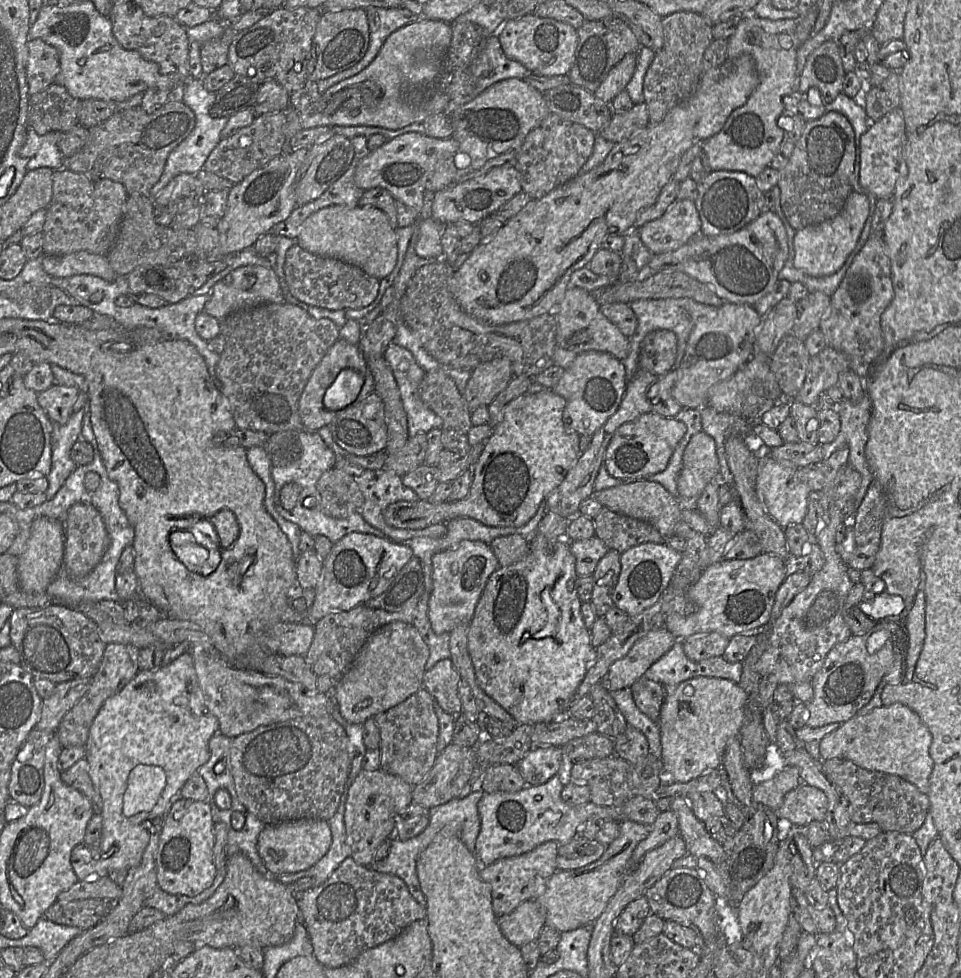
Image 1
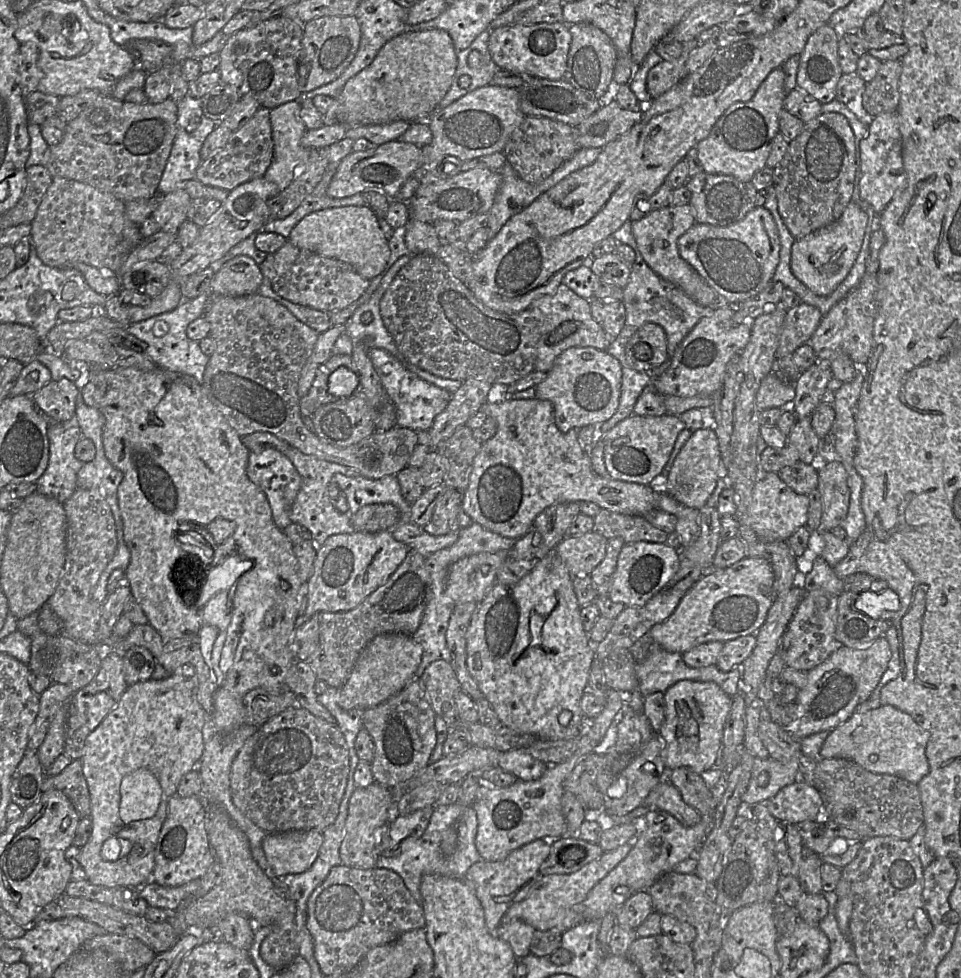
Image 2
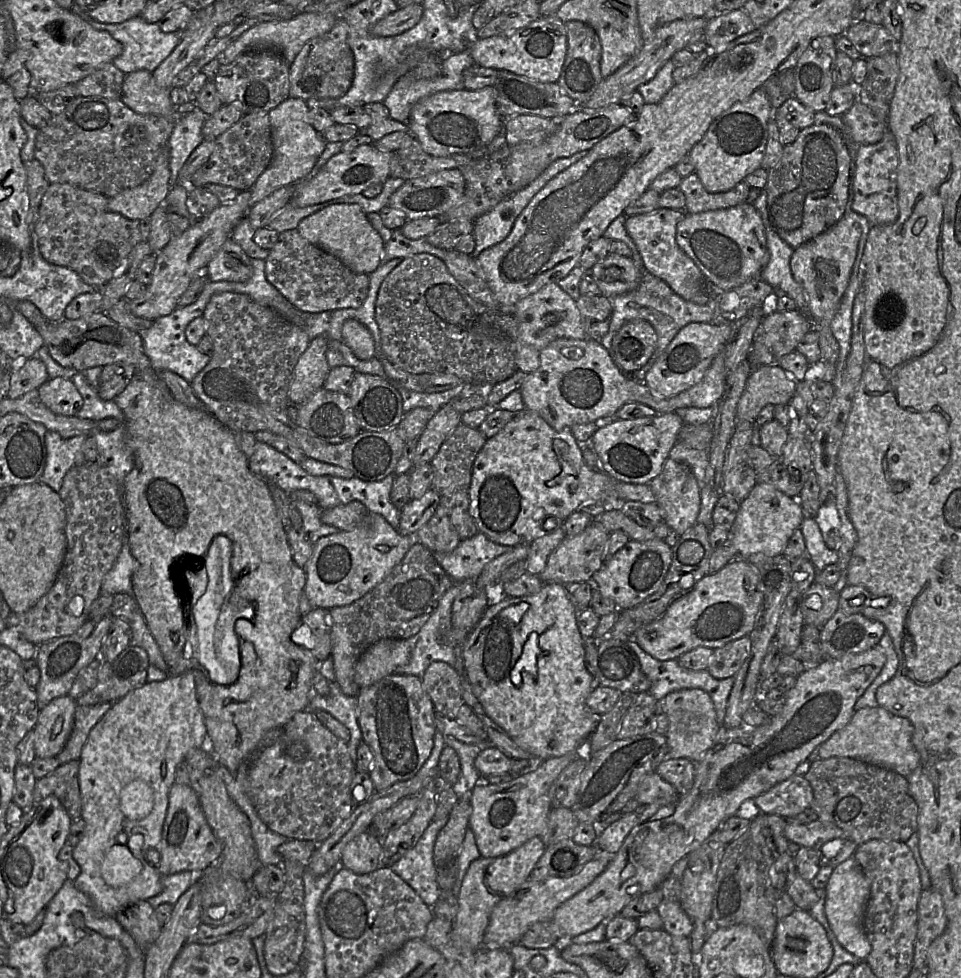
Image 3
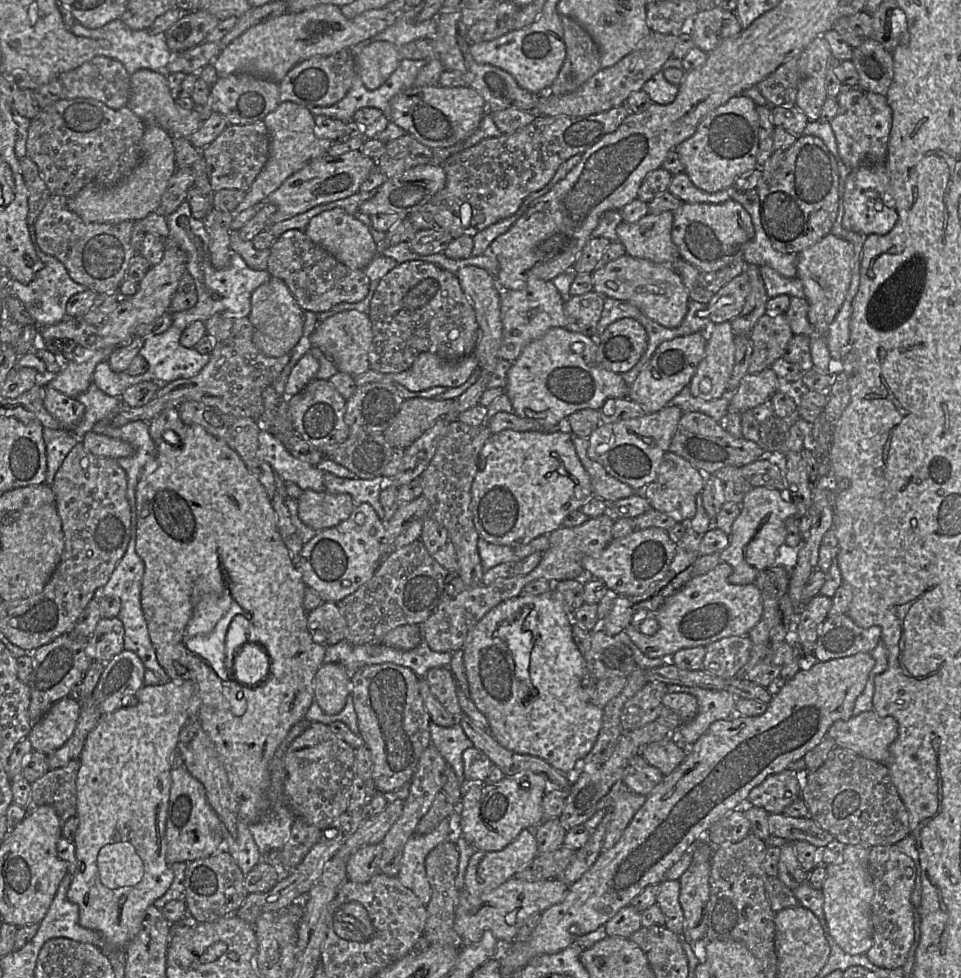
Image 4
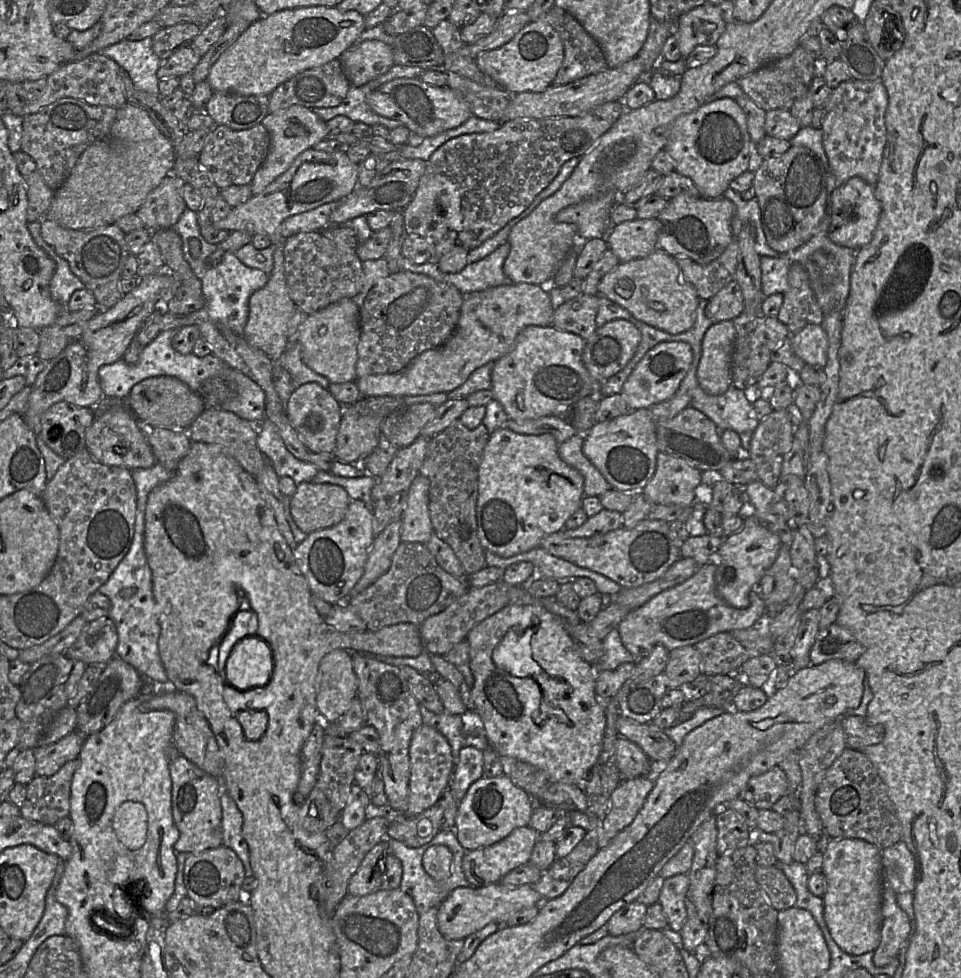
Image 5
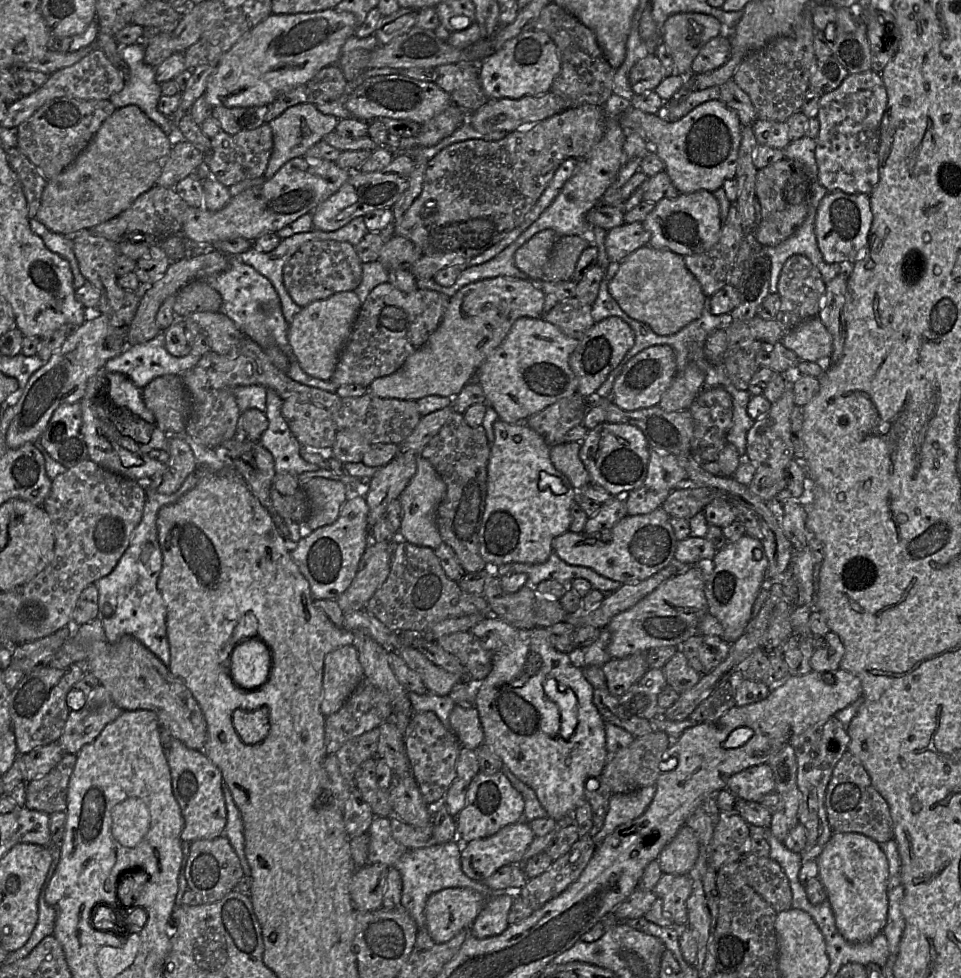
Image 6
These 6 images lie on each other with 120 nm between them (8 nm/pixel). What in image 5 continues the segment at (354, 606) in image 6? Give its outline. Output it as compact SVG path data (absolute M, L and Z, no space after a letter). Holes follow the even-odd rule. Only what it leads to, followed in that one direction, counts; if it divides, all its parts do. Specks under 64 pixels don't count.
M393 519L376 535L368 552L363 575L354 585L350 596L361 593L389 570L394 553L402 542L401 528L401 519Z

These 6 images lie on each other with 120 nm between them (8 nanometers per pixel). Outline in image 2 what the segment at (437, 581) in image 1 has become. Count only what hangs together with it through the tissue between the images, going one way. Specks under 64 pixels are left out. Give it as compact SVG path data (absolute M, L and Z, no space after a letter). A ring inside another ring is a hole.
M478 553L453 563L448 571L446 595L454 605L466 602L481 603L497 581L504 553Z

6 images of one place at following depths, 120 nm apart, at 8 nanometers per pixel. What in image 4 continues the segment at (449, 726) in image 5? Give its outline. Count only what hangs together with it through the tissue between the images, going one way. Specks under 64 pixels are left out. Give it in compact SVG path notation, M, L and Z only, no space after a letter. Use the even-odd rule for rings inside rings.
M431 721L430 737L432 745L454 770L459 782L466 782L464 776L463 752L474 746L466 736L461 725L457 721L451 727L441 727Z

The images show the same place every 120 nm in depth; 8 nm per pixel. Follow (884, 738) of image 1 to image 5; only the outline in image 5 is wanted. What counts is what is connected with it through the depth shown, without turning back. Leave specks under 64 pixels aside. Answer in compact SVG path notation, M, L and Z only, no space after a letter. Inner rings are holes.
M844 715L839 719L846 734L846 746L862 751L865 747L878 744L884 737L881 725L871 725L865 717Z

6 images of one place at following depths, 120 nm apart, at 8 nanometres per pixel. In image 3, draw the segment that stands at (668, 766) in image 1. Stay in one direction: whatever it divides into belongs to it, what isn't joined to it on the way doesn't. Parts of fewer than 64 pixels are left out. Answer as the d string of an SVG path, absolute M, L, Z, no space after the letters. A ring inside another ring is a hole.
M681 689L667 694L661 700L661 706L669 720L665 734L668 745L667 758L699 761L713 746L721 729L710 695L702 689Z

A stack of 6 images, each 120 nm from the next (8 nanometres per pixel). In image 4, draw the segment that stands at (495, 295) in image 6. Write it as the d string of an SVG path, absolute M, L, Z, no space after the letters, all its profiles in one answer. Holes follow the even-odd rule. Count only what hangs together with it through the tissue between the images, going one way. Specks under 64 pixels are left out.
M529 279L520 290L500 289L500 296L503 338L498 351L499 359L513 363L529 343L543 336L549 329L566 327L565 302L552 281ZM430 352L421 353L407 370L381 373L372 369L355 377L357 387L374 382L398 383L413 392L436 386L456 388L464 384L478 368L474 354L459 360L444 360Z

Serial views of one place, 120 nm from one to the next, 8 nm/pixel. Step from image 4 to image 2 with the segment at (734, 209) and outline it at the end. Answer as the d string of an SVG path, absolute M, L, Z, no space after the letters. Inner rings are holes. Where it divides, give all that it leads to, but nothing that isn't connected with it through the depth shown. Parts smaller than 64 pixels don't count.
M756 206L742 220L727 226L695 223L678 239L680 256L688 262L705 282L728 304L743 302L760 293L770 281L780 259L780 239L774 218L764 206Z

